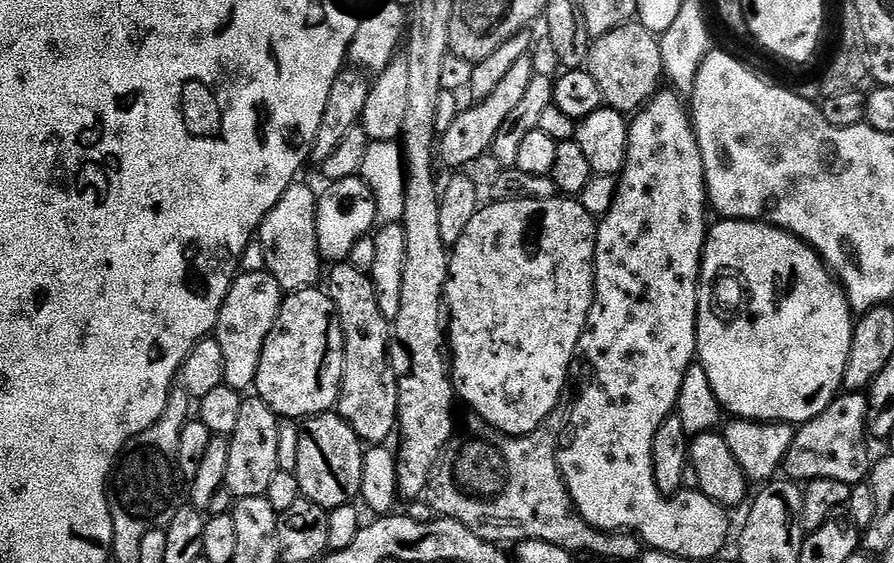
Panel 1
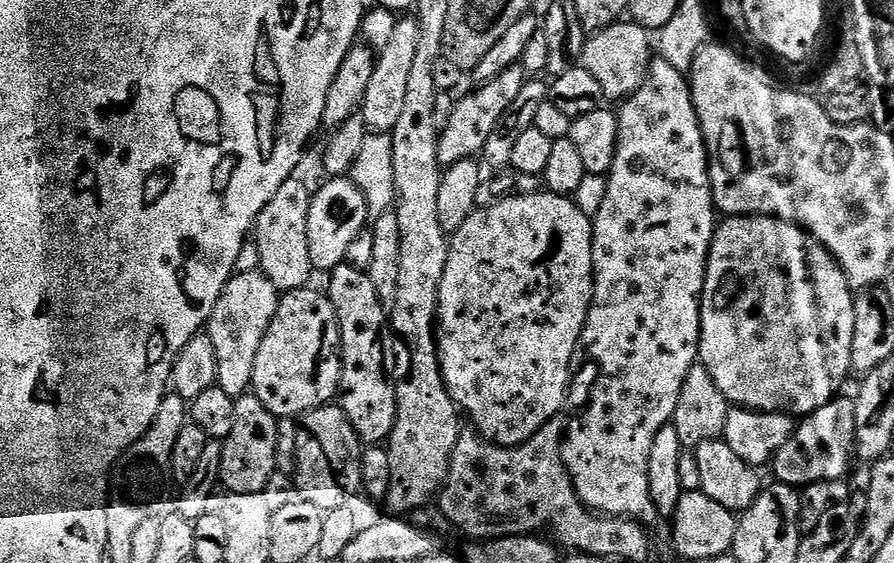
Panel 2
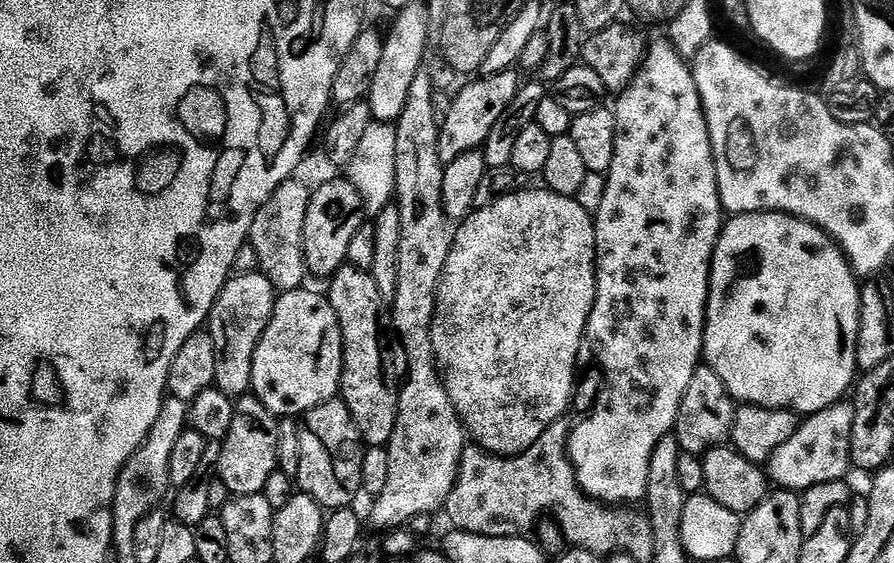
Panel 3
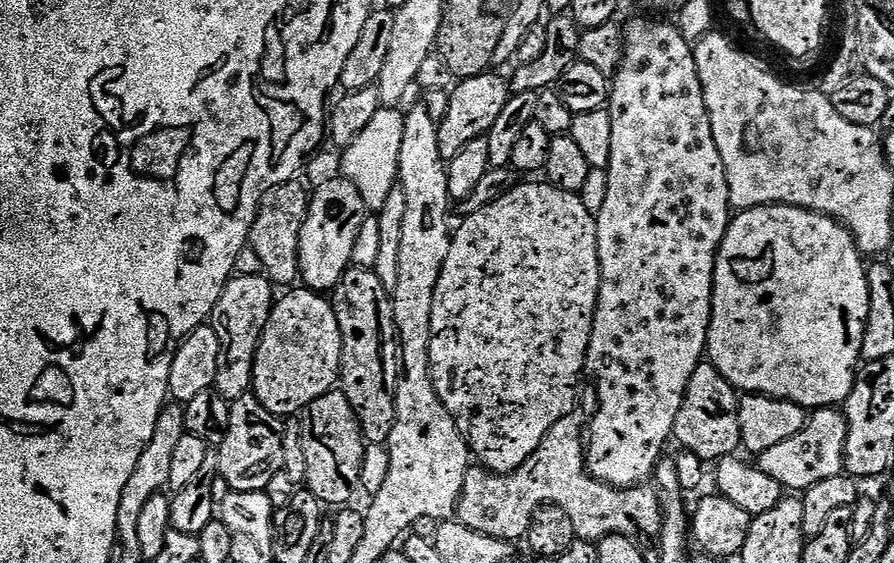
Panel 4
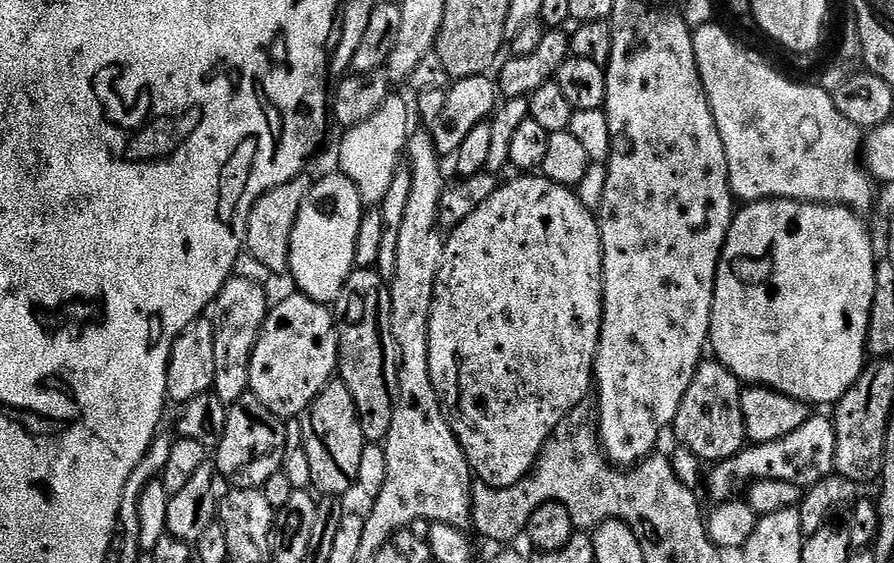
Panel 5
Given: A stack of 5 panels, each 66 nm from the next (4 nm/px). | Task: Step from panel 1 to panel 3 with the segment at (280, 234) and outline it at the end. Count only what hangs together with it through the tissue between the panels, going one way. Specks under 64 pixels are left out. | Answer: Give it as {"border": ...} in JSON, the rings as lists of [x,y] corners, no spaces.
{"border":[[[299,178],[282,182],[278,190],[258,210],[252,223],[250,242],[258,253],[259,271],[280,292],[293,292],[296,288],[305,287],[310,273],[304,257],[304,231],[306,214],[312,201],[313,189],[307,188]]]}

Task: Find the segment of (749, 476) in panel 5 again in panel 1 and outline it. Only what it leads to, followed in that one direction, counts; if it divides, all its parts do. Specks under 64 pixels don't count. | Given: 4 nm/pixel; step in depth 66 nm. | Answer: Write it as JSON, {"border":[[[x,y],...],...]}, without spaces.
{"border":[[[844,392],[837,395],[836,399],[830,402],[830,406],[826,406],[826,410],[822,410],[822,414],[818,414],[813,420],[807,420],[804,424],[796,428],[796,437],[790,446],[790,450],[786,454],[784,463],[782,465],[783,471],[786,473],[787,479],[793,482],[811,482],[813,480],[837,480],[843,484],[863,484],[870,476],[870,460],[868,464],[868,443],[870,437],[866,431],[868,427],[868,398],[864,392]]]}

